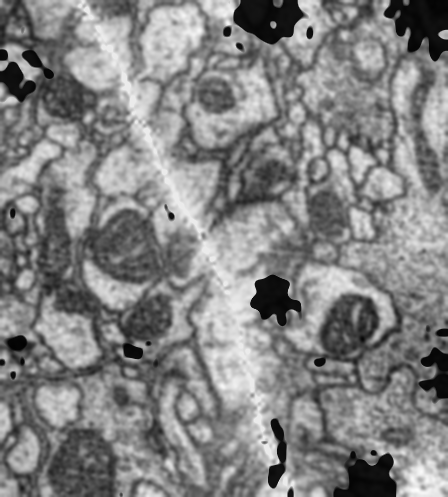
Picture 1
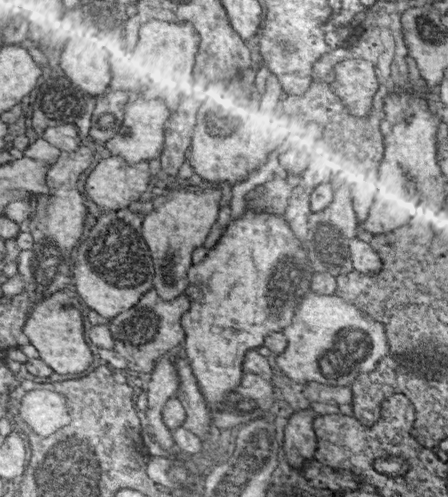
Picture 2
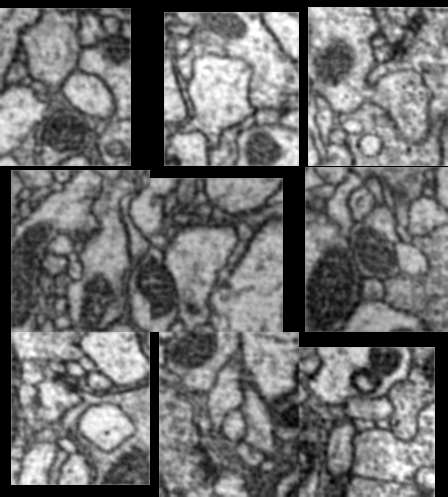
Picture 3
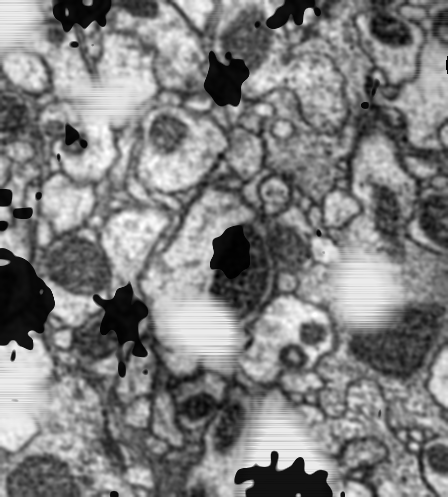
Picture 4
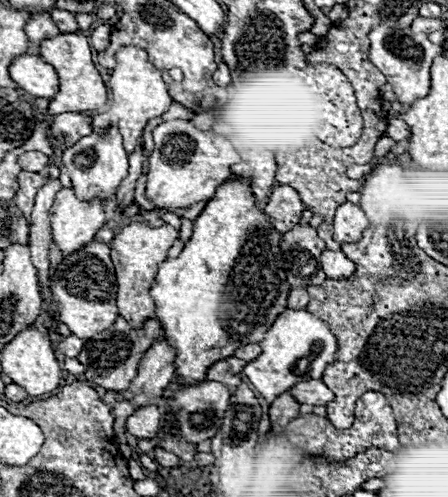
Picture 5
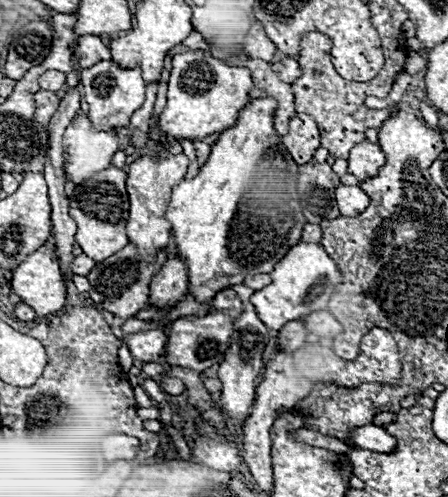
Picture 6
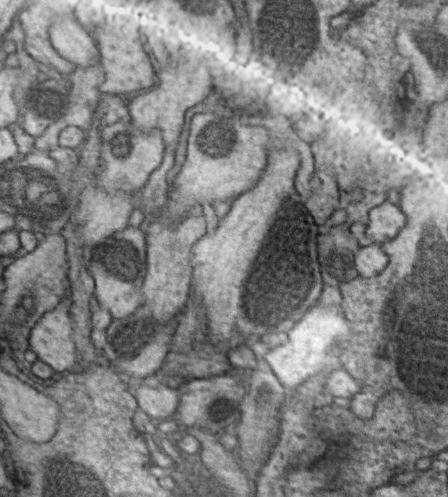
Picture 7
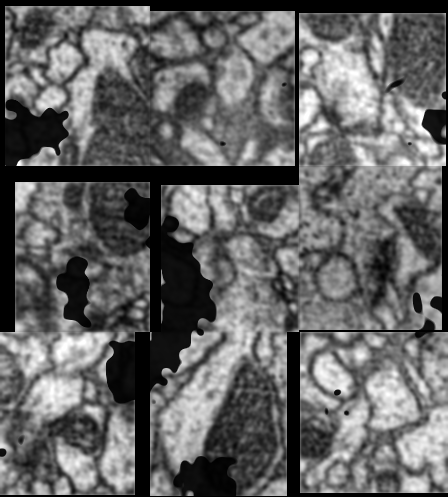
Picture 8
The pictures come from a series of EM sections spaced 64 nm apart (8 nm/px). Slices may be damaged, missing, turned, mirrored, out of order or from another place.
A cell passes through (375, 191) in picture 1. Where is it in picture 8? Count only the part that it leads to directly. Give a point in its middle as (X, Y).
(65, 59)

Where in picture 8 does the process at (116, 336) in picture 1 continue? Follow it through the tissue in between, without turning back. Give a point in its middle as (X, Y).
(63, 489)

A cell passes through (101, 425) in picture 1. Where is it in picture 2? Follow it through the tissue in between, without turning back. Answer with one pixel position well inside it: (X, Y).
(71, 487)

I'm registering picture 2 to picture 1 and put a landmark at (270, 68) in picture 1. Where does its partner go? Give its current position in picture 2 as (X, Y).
(259, 91)

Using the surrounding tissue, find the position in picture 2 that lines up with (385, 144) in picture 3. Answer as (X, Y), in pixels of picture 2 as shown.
(329, 131)

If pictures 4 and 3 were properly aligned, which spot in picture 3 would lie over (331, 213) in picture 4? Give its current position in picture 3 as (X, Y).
(417, 221)

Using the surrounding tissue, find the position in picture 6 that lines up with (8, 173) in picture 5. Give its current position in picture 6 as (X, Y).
(27, 92)

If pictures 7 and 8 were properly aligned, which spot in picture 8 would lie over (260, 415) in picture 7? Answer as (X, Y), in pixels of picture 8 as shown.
(236, 98)

